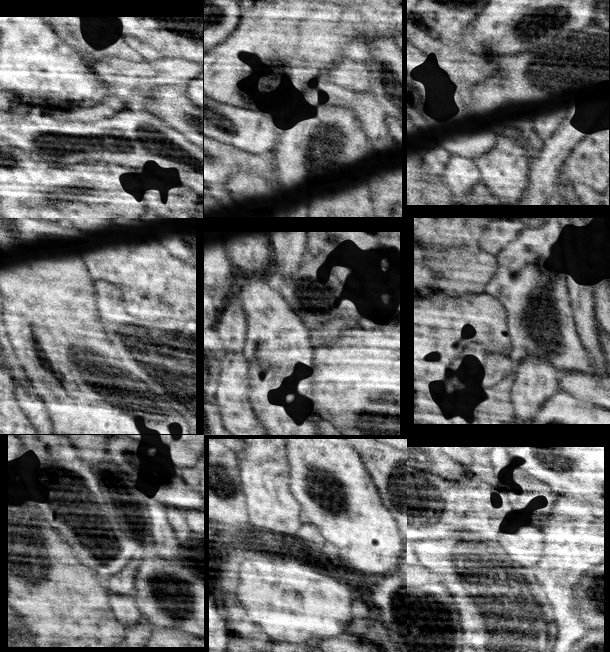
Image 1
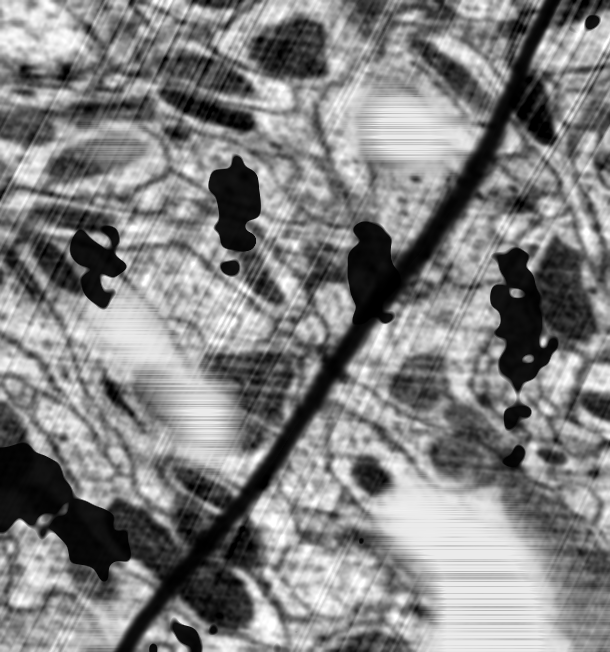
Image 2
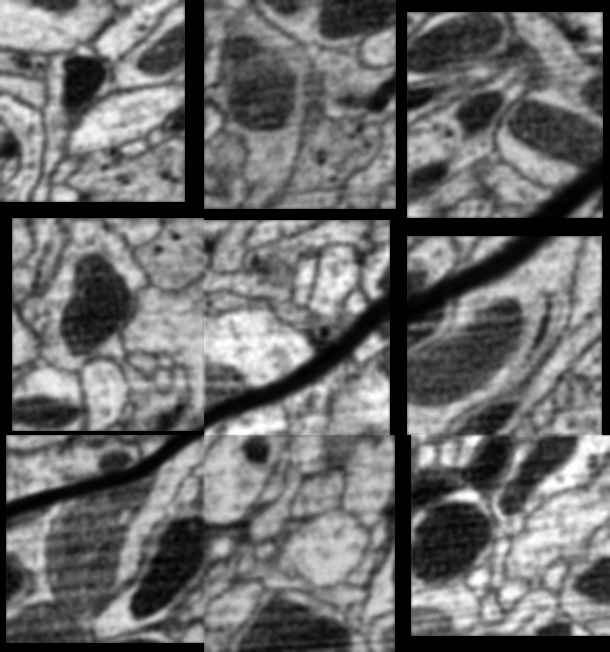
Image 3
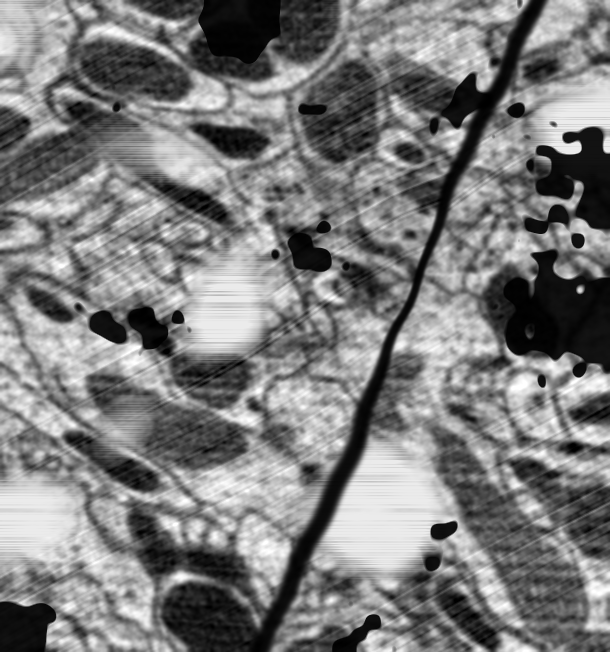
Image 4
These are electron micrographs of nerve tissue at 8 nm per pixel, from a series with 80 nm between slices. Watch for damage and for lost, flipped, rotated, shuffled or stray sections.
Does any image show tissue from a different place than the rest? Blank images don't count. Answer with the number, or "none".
none

